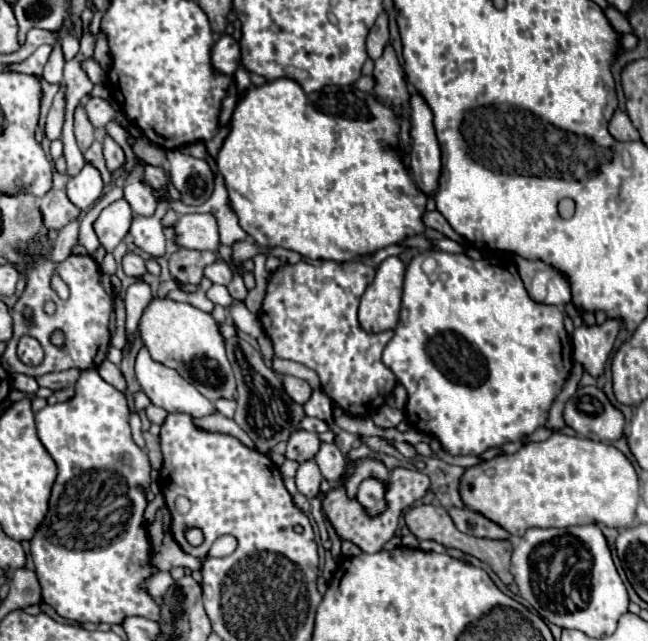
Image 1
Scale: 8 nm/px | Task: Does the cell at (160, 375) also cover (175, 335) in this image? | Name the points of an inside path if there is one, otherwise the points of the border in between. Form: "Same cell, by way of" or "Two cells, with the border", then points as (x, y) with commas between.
Two cells, with the border (144, 346), (147, 348), (151, 359), (154, 359), (157, 363), (162, 363), (165, 367), (174, 369), (183, 379), (187, 380), (187, 383)

